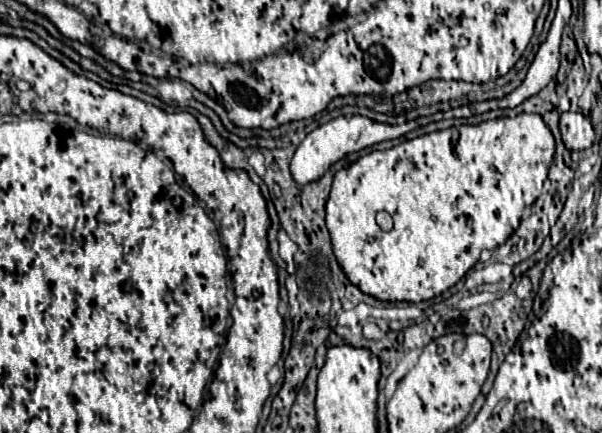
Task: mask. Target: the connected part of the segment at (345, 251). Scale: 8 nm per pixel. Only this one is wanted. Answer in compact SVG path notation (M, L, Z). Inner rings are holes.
M521 113L517 117L493 119L493 121L485 121L481 125L451 127L451 129L445 129L445 131L435 131L435 133L429 133L429 135L421 135L421 137L411 139L411 141L403 141L397 147L391 147L387 151L371 151L371 153L359 157L347 169L341 169L341 171L335 173L331 195L329 195L329 201L325 205L325 222L327 229L329 229L329 235L331 235L333 253L339 261L339 265L343 267L347 279L355 287L359 287L365 295L371 295L379 301L419 303L419 301L431 299L435 295L441 295L445 289L453 287L479 261L479 255L481 255L483 249L489 249L489 251L497 249L519 227L519 219L523 215L523 209L533 205L533 201L541 195L543 183L547 179L547 169L549 169L549 163L551 163L553 155L555 155L555 139L553 139L549 127L543 123L543 119L539 115L531 115L531 113ZM377 211L387 211L393 217L393 229L389 233L383 233L379 229L379 225L375 223L375 213Z

